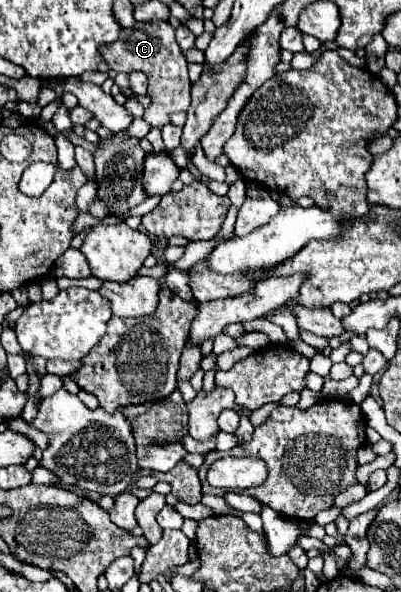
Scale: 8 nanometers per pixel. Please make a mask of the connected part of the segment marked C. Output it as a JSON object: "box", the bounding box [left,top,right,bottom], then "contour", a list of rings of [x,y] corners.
{"box":[101,21,191,129],"contour":[[[149,21],[149,23],[135,23],[131,29],[121,31],[121,37],[101,49],[103,59],[111,65],[115,73],[131,73],[143,71],[149,79],[147,83],[147,97],[151,99],[149,107],[145,107],[143,119],[151,125],[161,129],[169,123],[169,115],[177,111],[187,111],[191,103],[191,81],[187,77],[187,61],[181,53],[181,47],[175,41],[175,29],[167,21]]]}

